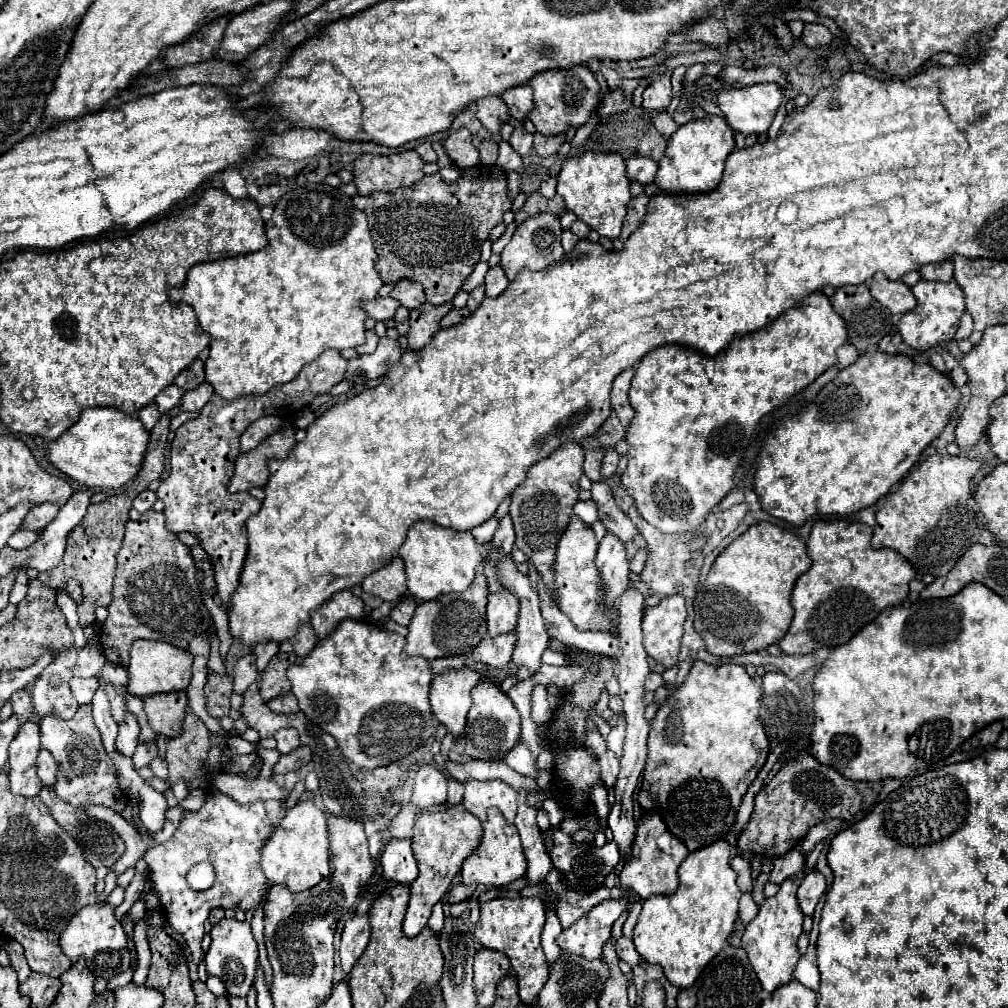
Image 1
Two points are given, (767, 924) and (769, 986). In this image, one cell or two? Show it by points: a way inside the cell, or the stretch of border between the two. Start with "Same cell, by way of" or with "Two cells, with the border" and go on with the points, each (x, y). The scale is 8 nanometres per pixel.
Same cell, by way of (776, 974)

